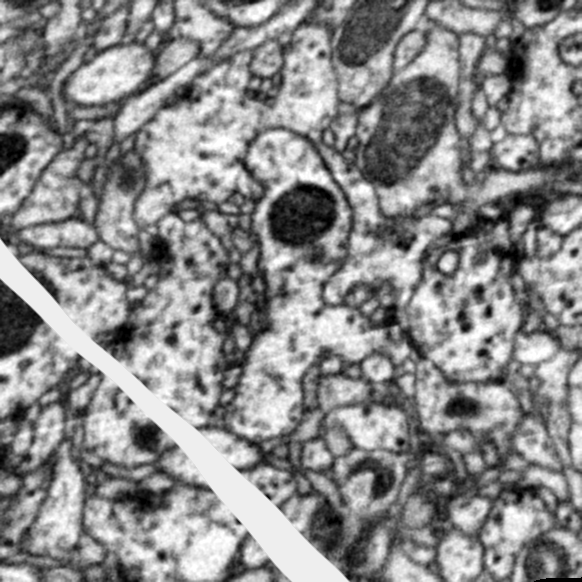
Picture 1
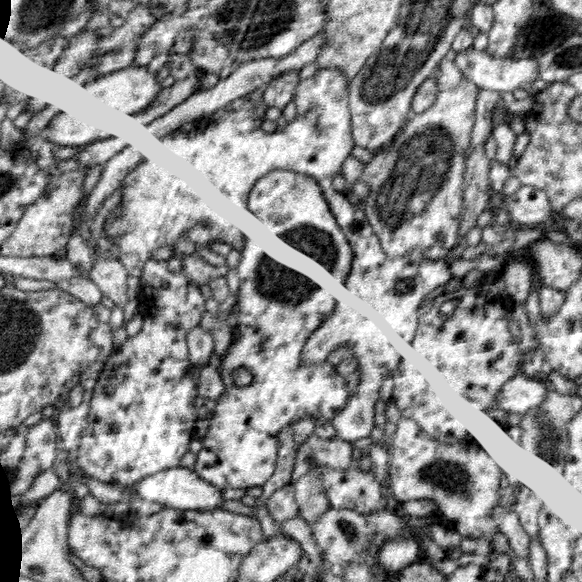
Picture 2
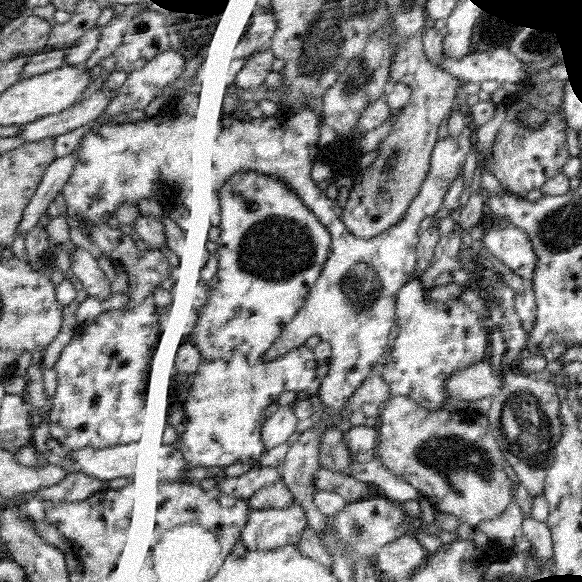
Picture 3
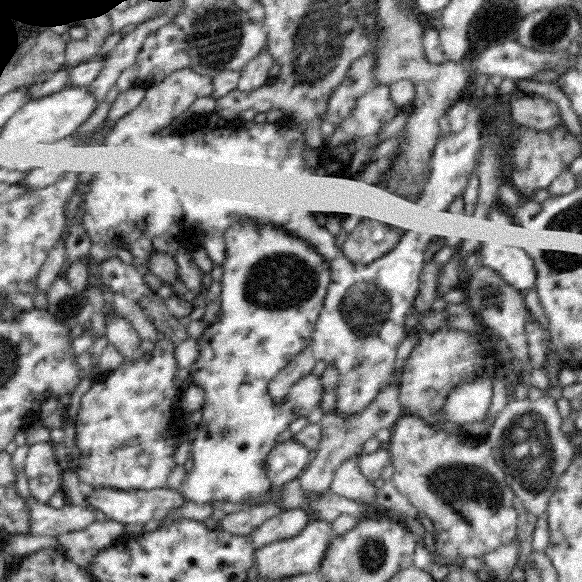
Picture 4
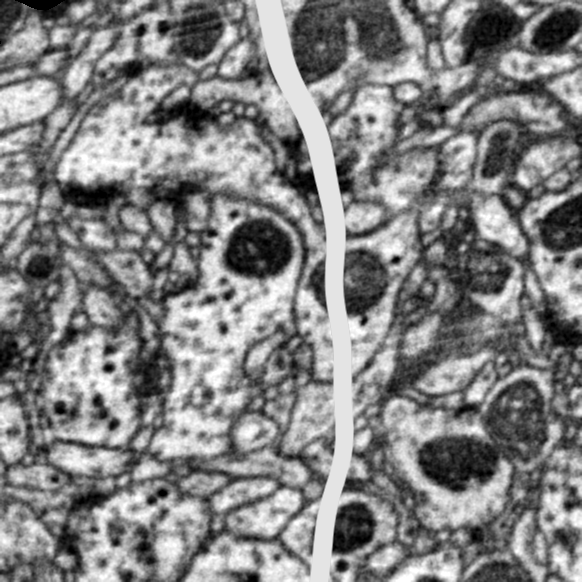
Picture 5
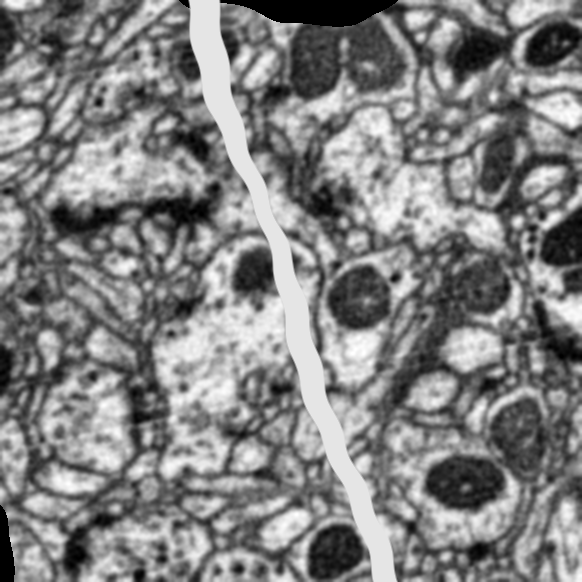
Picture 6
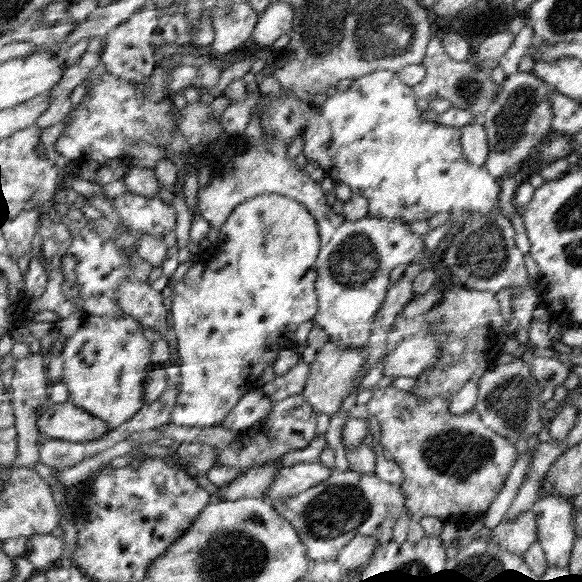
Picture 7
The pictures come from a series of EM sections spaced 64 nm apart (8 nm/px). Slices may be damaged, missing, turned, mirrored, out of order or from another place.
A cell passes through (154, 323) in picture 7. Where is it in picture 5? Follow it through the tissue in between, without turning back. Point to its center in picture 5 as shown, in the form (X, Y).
(104, 312)

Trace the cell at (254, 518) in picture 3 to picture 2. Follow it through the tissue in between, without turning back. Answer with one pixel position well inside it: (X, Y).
(277, 556)

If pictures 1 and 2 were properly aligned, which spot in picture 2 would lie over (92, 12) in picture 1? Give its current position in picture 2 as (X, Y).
(113, 30)

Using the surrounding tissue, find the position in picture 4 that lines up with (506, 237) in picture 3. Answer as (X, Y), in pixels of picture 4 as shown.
(511, 256)

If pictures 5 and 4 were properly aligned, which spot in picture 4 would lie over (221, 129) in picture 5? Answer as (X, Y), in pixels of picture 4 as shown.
(243, 136)

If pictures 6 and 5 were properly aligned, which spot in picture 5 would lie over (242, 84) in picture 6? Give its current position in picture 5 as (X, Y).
(221, 67)

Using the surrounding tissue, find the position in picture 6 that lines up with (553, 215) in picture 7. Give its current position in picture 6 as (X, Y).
(549, 244)

